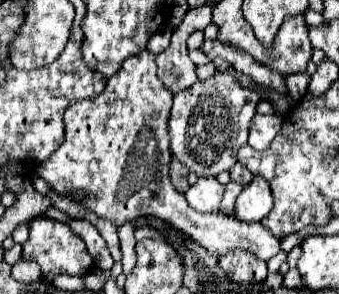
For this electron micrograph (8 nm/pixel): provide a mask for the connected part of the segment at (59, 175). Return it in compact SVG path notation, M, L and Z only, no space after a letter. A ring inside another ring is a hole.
M142 50L126 58L100 96L70 104L64 114L66 140L44 164L38 166L36 174L58 194L74 190L88 192L82 206L112 220L116 226L152 214L188 234L216 258L230 250L246 250L268 262L280 252L280 242L268 232L268 228L260 222L240 222L234 216L196 212L190 208L184 194L174 190L168 178L168 164L172 158L168 148L170 106L172 94L156 76L156 56Z

